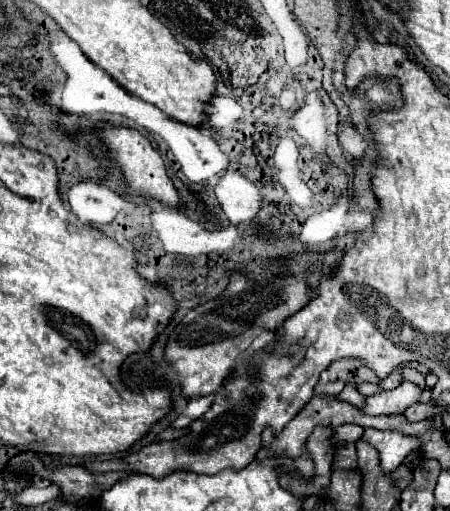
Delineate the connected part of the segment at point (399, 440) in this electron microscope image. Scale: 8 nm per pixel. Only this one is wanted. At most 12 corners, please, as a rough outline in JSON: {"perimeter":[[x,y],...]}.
{"perimeter":[[366,428],[362,440],[378,450],[380,468],[394,472],[420,440],[400,430]]}

